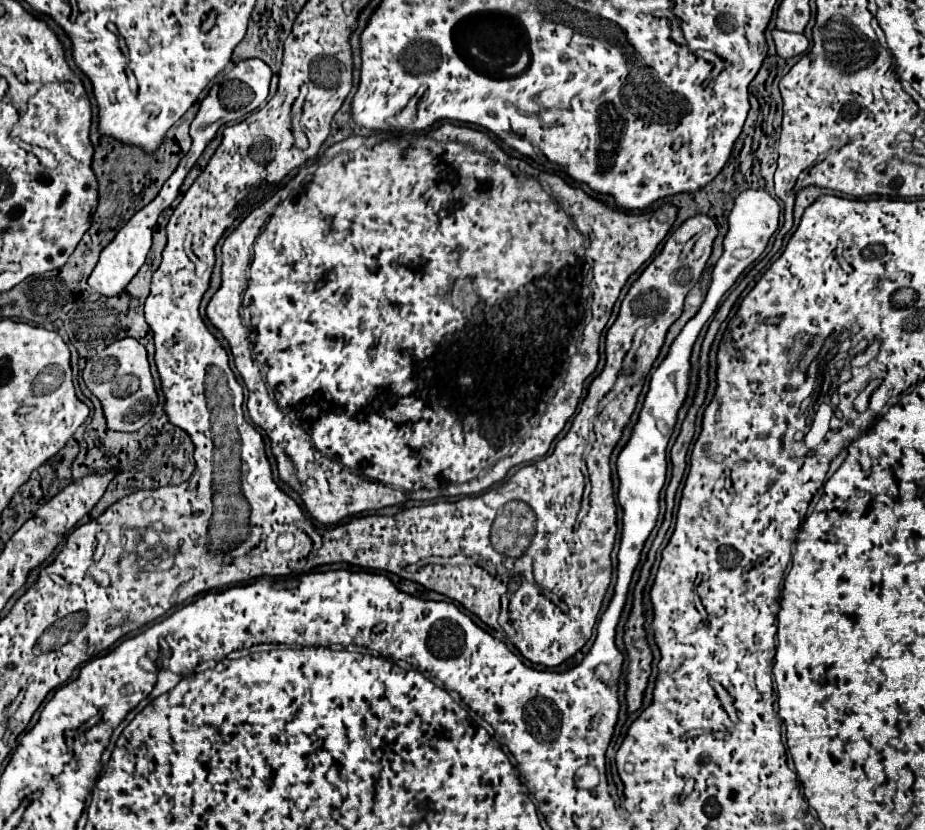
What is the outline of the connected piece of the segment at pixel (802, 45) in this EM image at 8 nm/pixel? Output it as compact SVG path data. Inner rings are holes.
M773 29L771 33L773 37L773 43L777 47L777 55L779 57L795 57L795 55L801 55L807 51L809 47L809 41L805 35L797 35L797 33L783 33L779 29Z

